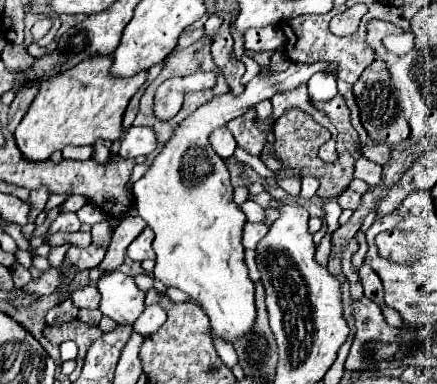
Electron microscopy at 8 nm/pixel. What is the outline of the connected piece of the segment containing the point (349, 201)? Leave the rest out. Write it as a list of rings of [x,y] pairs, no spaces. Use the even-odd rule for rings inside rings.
[[[345,189],[345,191],[339,195],[339,205],[341,205],[343,209],[357,209],[357,207],[359,207],[359,199],[361,199],[359,193],[355,193],[355,191],[351,191],[351,189]]]

